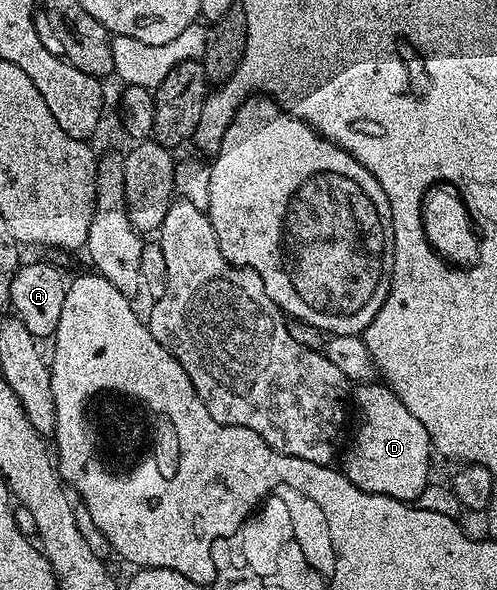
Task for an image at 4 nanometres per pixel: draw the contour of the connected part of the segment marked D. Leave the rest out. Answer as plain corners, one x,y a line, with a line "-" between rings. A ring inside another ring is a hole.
382,381
357,384
352,391
352,407
358,410
358,428
346,451
344,474
348,481
368,493
403,501
417,500
414,498
430,479
432,448
424,425
408,413
404,401

